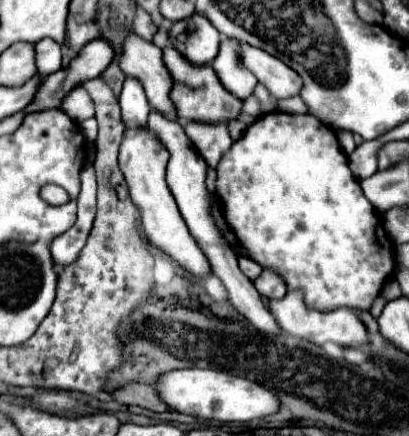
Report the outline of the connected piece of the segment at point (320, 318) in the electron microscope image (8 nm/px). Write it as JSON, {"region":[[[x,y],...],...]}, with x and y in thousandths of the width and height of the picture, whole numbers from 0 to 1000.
{"region":[[[704,665],[704,674],[689,688],[660,688],[660,711],[680,729],[680,743],[689,748],[689,757],[699,757],[714,771],[753,775],[758,784],[768,784],[778,794],[787,794],[797,784],[822,784],[836,798],[861,798],[861,794],[880,794],[880,789],[900,784],[900,757],[895,757],[890,739],[870,725],[866,711],[856,711],[856,706],[826,706],[812,716],[758,711],[743,702],[733,665],[729,670]]]}

